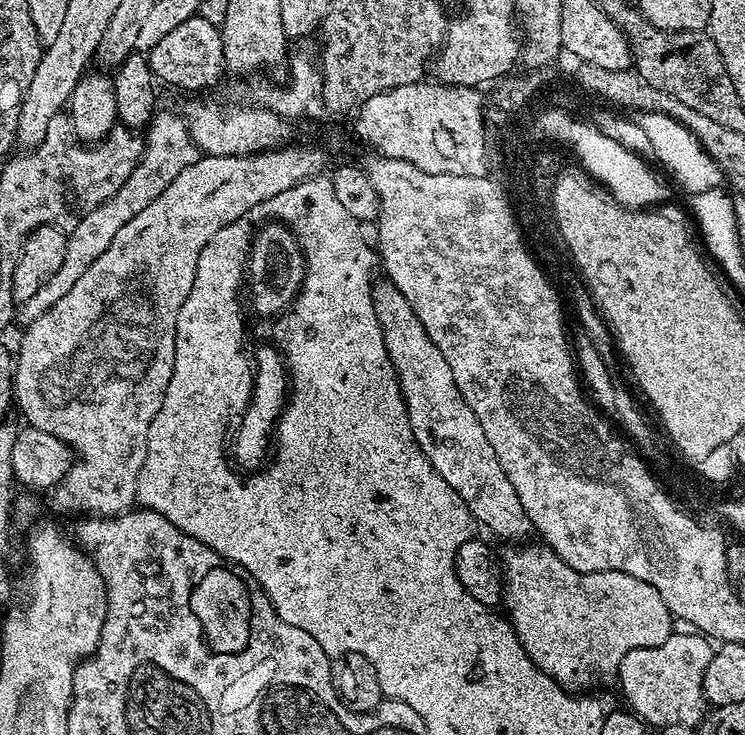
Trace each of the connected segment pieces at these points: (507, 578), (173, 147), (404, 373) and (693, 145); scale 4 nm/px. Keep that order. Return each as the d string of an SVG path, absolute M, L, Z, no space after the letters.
M512 546L508 552L508 557L502 560L502 575L504 577L504 595L503 603L508 603L512 628L516 631L518 642L522 644L522 650L526 650L526 654L535 664L538 665L550 678L554 678L567 691L577 694L583 693L587 684L600 684L607 676L615 677L620 671L620 660L626 658L626 654L630 650L638 650L645 644L661 644L666 642L666 638L670 634L670 613L666 602L662 602L662 598L658 594L658 590L654 590L650 586L650 582L642 582L635 580L630 574L625 572L573 572L569 564L563 564L556 557L556 552L550 547L539 546L540 548L524 548L528 546Z
M157 111L146 129L144 152L130 178L126 178L126 182L122 182L122 186L113 196L90 210L90 214L83 216L78 226L74 226L67 233L66 258L62 258L62 266L58 266L56 273L50 277L50 282L46 282L46 286L42 286L42 290L38 290L34 298L19 305L19 323L27 326L42 318L42 314L50 306L54 306L58 298L64 297L74 287L74 282L78 282L78 278L82 278L82 274L90 270L90 266L94 266L94 258L102 255L106 246L114 242L114 234L118 234L118 230L122 230L122 226L126 226L126 222L130 222L134 214L146 210L146 206L150 206L150 202L154 202L154 198L158 198L158 194L162 194L162 190L166 190L166 186L170 186L170 182L174 182L174 178L178 178L178 174L182 174L186 166L199 160L201 155L200 149L190 138L183 115L176 113L175 116L172 112Z
M387 278L373 283L372 302L386 354L400 383L410 430L422 454L426 454L430 466L442 474L446 486L466 502L481 529L489 528L494 535L512 540L508 542L527 541L524 539L528 535L531 537L534 529L526 510L522 510L522 501L514 494L514 486L510 486L510 478L506 478L498 454L490 447L486 430L482 430L482 422L478 422L478 414L466 406L466 398L462 398L462 390L458 390L458 382L454 382L454 370L450 370L446 358L442 358L442 350L430 342L430 334L426 334L422 322L418 322L414 306L406 302L404 295Z
M661 112L637 113L633 119L634 125L626 124L622 128L625 137L621 144L647 161L656 163L678 188L680 186L684 190L683 193L689 195L723 187L725 179L717 163L702 150L694 134L690 134L676 119Z

